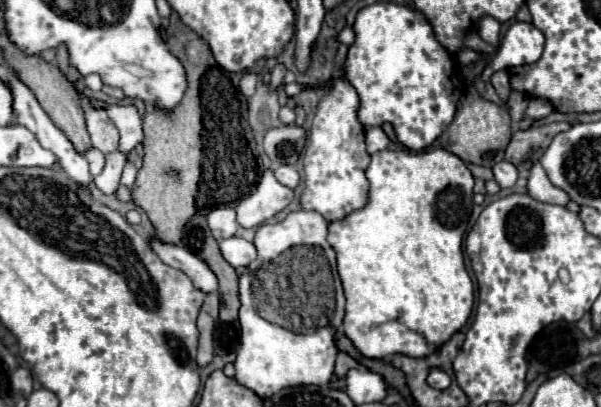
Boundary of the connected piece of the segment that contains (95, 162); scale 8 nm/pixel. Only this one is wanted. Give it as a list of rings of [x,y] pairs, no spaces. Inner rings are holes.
[[[91,148],[91,150],[87,150],[87,152],[85,152],[85,158],[87,158],[87,162],[89,162],[91,174],[93,174],[93,176],[97,176],[97,174],[103,170],[103,166],[105,166],[105,156],[103,156],[99,150]]]

